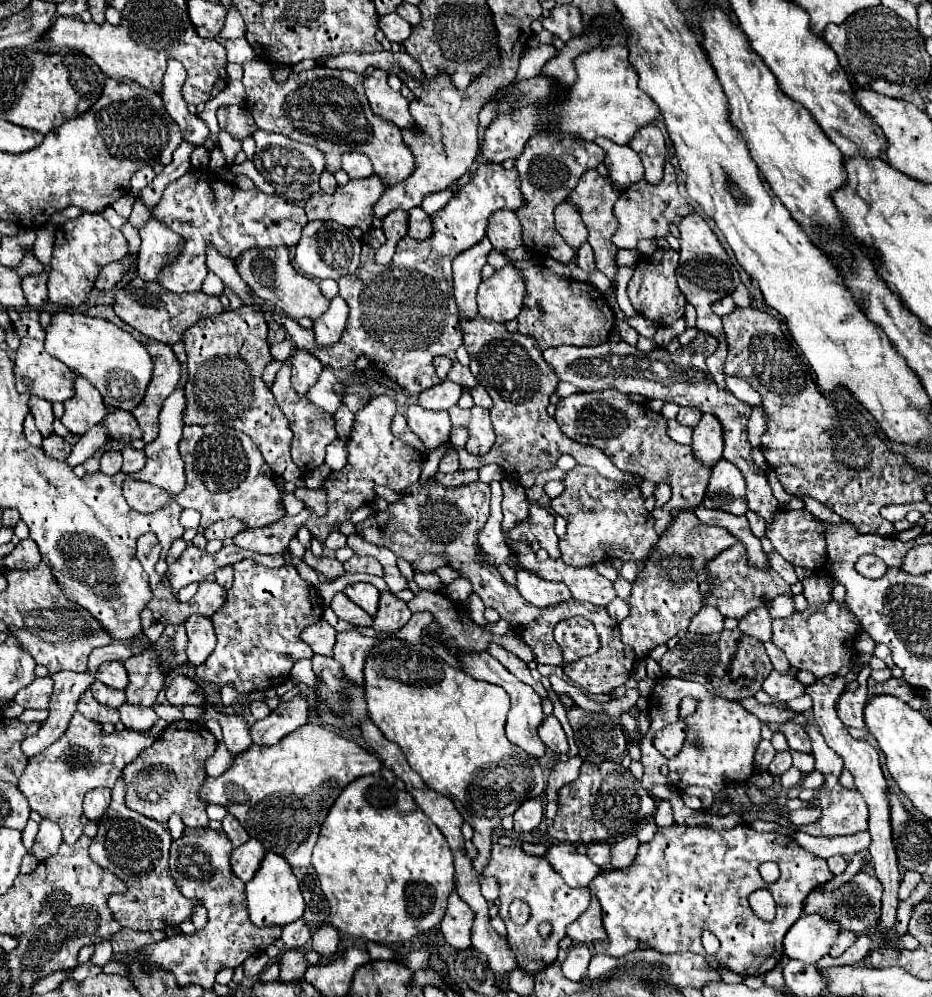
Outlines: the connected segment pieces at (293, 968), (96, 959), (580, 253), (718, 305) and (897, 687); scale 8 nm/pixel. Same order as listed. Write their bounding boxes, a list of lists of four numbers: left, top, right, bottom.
[[280,951,306,981],[90,941,112,965],[576,243,596,271],[712,297,736,317],[868,679,914,701]]

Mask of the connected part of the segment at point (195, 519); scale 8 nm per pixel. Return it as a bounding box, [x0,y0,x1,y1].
[180,509,200,529]

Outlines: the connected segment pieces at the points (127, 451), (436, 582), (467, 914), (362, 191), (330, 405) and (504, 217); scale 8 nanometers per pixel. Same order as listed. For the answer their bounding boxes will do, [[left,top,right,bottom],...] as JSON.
[[122,445,146,473],[414,573,444,591],[442,882,476,949],[306,177,382,233],[306,369,340,415],[486,209,522,251]]

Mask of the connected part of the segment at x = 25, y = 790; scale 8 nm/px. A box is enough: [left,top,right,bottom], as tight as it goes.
[18,713,158,843]

